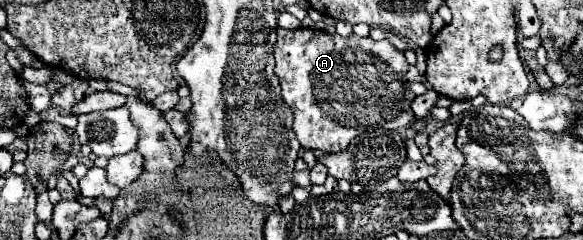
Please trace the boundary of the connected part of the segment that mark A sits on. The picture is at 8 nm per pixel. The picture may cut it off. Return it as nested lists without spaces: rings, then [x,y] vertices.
[[[313,28],[277,30],[275,74],[281,80],[283,102],[293,110],[293,132],[301,146],[309,150],[321,150],[327,154],[343,152],[367,126],[411,126],[415,120],[411,110],[415,94],[405,78],[407,68],[409,64],[403,52],[395,50],[389,40],[375,42],[373,38],[359,38],[355,34],[341,38],[339,34],[325,34]]]

